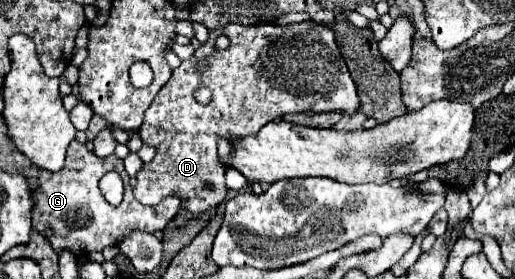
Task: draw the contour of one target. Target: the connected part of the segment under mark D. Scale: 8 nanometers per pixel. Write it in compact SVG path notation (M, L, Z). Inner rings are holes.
M315 22L249 28L241 24L227 24L223 28L211 30L209 42L201 44L201 48L195 50L195 54L189 60L181 62L181 66L173 70L169 82L157 92L153 104L145 112L145 120L137 132L141 142L153 146L157 154L149 164L143 164L141 172L135 176L137 178L137 186L133 188L135 198L145 206L157 206L163 198L171 194L179 196L181 206L173 218L173 222L179 228L185 226L189 220L197 218L201 212L207 212L209 208L219 205L225 200L228 189L225 184L226 168L218 160L217 136L229 138L231 134L237 136L257 134L261 126L283 116L285 102L301 102L305 104L303 110L317 114L341 112L345 116L355 116L359 112L359 96L355 82L351 80L351 74L335 44L335 36L327 26L319 26ZM217 36L229 38L231 44L227 50L215 52ZM205 58L209 60L209 66L203 72L199 72L197 64ZM199 84L205 84L213 90L213 100L207 106L197 104L193 98L193 90Z

